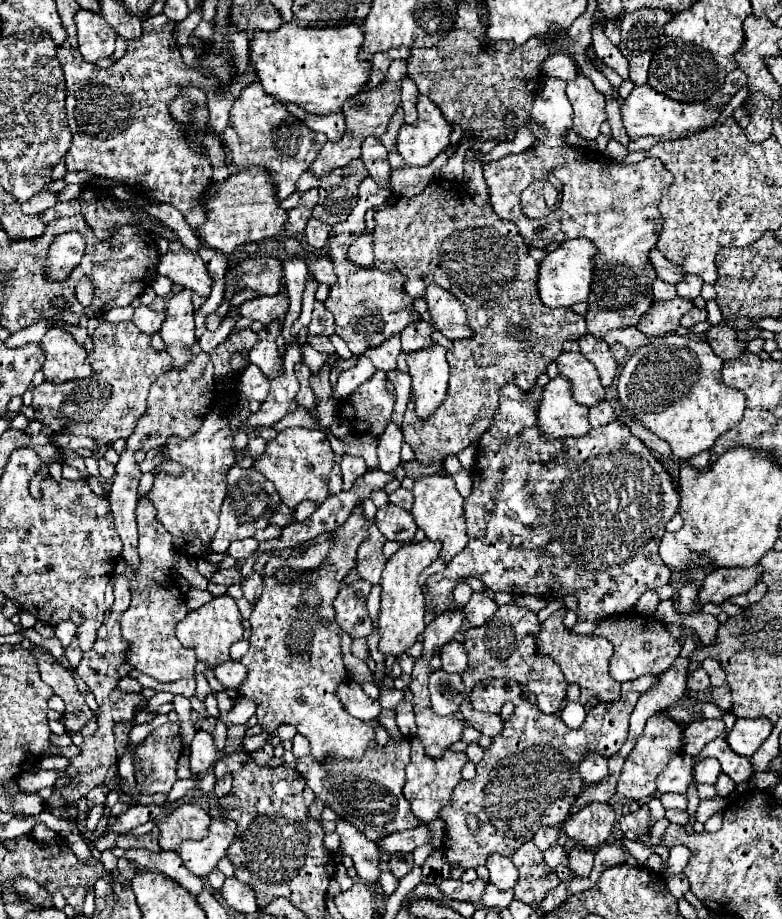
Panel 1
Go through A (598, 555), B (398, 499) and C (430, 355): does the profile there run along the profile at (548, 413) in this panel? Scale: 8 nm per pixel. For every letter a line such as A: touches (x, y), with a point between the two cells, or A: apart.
A: touches (555, 438)
B: apart
C: apart

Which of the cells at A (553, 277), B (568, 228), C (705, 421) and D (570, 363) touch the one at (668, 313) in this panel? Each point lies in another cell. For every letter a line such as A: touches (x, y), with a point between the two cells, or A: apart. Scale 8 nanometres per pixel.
A: apart
B: touches (644, 313)
C: touches (660, 335)
D: apart

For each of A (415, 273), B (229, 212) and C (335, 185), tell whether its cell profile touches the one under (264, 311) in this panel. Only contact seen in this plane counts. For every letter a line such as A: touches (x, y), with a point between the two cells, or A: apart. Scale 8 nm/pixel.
A: apart
B: apart
C: apart

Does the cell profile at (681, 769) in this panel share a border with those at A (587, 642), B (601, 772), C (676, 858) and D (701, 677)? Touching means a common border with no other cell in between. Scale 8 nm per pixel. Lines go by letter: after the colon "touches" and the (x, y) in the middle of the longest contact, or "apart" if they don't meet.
A: apart
B: apart
C: apart
D: apart

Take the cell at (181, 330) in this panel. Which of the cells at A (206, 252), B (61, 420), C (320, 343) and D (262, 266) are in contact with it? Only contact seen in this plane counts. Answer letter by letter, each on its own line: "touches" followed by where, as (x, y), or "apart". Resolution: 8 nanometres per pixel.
A: touches (194, 326)
B: touches (169, 357)
C: apart
D: apart

